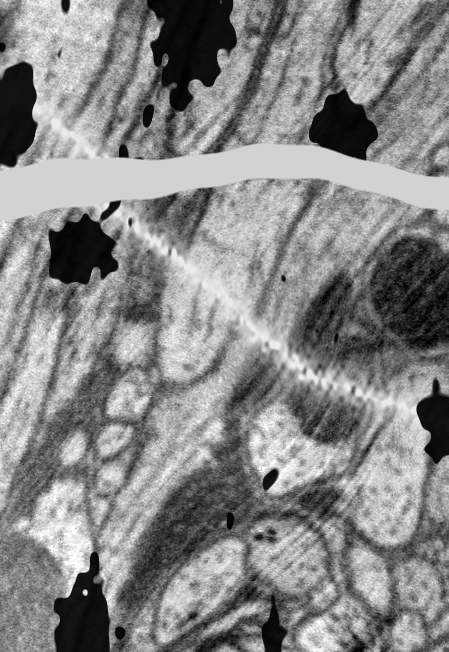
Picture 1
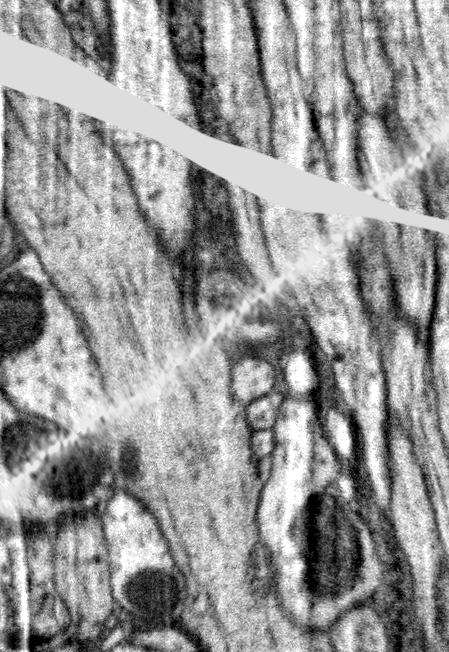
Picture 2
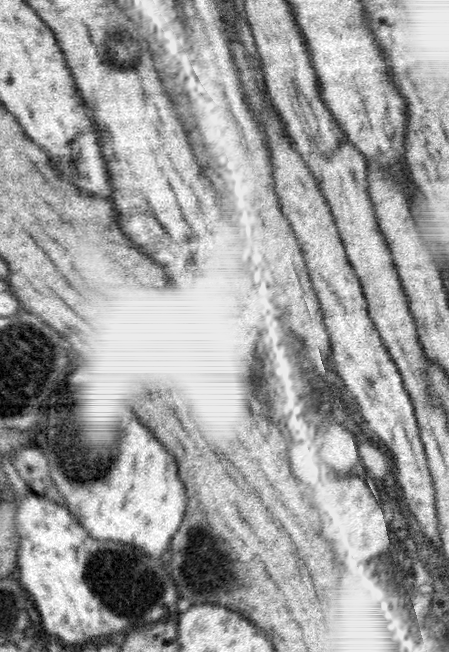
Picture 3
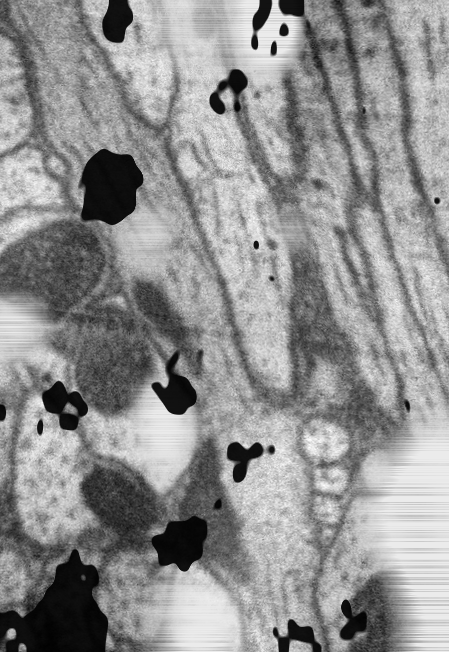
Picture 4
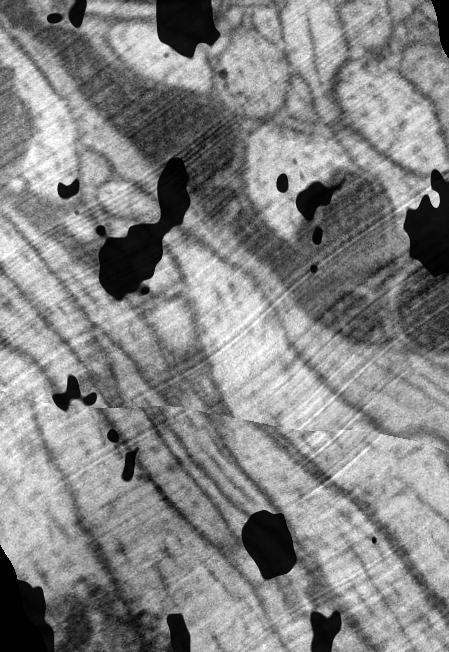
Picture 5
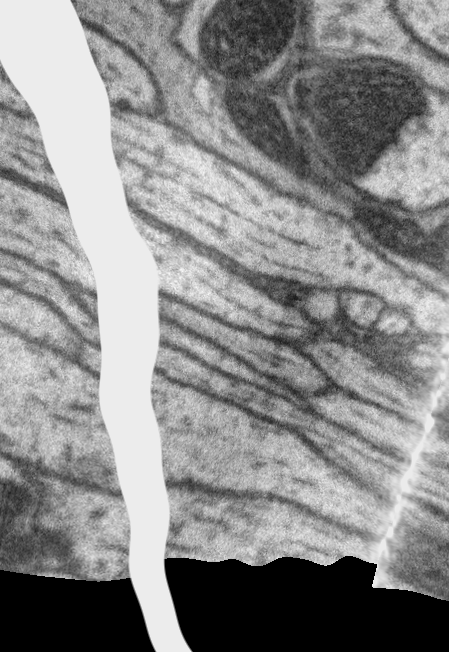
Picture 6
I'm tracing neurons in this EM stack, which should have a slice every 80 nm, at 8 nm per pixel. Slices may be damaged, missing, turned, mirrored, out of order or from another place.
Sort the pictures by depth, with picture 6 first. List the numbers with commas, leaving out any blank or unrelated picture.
6, 5, 1, 4, 3, 2

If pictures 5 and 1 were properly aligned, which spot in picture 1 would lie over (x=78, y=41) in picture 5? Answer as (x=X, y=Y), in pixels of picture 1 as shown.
(x=126, y=648)

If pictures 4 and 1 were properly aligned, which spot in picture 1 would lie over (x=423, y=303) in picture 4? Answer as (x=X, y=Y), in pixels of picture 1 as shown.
(x=41, y=243)

